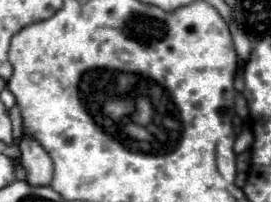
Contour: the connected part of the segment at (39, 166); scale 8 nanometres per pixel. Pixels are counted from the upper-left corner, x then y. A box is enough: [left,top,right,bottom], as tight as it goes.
[18,135,52,185]

